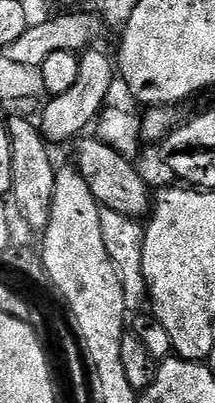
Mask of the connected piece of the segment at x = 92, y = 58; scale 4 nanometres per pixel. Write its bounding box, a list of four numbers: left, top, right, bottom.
[37,47,117,143]

